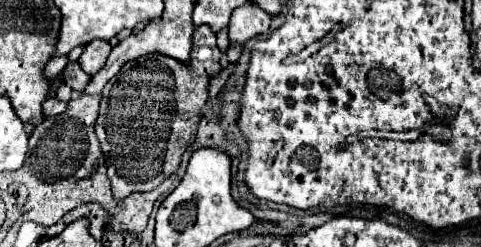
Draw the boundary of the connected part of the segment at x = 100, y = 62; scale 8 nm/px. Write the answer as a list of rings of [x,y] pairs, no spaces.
[[[93,40],[85,46],[85,52],[81,54],[79,64],[87,74],[93,76],[105,66],[109,52],[111,52],[111,44],[107,40]]]

